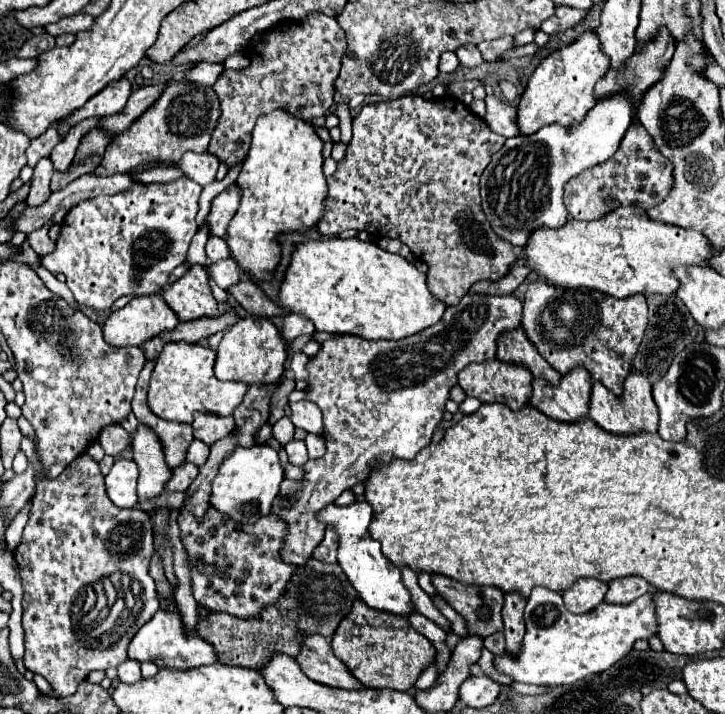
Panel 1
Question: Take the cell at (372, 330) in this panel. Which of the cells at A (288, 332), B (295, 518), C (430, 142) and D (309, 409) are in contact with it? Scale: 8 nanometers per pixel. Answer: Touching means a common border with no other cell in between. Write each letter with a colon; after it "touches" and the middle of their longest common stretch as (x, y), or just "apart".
A: touches (305, 317)
B: touches (390, 339)
C: touches (433, 294)
D: apart

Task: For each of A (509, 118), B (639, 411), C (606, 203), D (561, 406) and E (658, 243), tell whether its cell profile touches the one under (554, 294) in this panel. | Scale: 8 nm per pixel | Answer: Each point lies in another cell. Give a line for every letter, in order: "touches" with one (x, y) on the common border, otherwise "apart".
A: apart
B: touches (610, 389)
C: apart
D: touches (582, 366)
E: touches (596, 290)

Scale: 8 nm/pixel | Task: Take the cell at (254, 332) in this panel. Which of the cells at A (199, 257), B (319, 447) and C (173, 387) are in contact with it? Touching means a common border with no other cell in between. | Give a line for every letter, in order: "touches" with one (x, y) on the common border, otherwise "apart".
A: apart
B: apart
C: touches (222, 379)

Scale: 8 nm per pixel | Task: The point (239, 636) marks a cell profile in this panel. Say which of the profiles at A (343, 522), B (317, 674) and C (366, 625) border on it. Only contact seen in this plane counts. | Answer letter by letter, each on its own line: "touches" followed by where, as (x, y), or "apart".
A: touches (348, 578)
B: touches (309, 633)
C: touches (342, 619)

